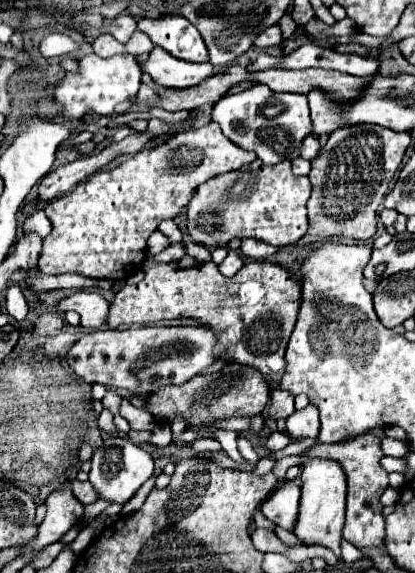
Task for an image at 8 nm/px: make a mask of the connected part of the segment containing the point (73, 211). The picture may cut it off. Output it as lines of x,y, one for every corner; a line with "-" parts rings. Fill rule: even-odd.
210,121
204,127
176,133
162,145
144,147
118,167
96,171
70,193
46,203
52,233
44,239
38,267
42,273
80,273
92,279
120,281
136,273
146,259
146,241
166,219
180,215
192,191
208,179
236,171
256,159
252,151
234,145

